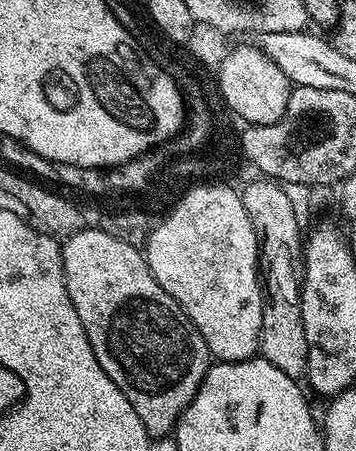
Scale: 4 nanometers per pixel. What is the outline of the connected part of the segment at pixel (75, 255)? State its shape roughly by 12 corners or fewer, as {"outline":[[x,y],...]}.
{"outline":[[84,228],[65,288],[148,435],[213,355],[140,247]]}

